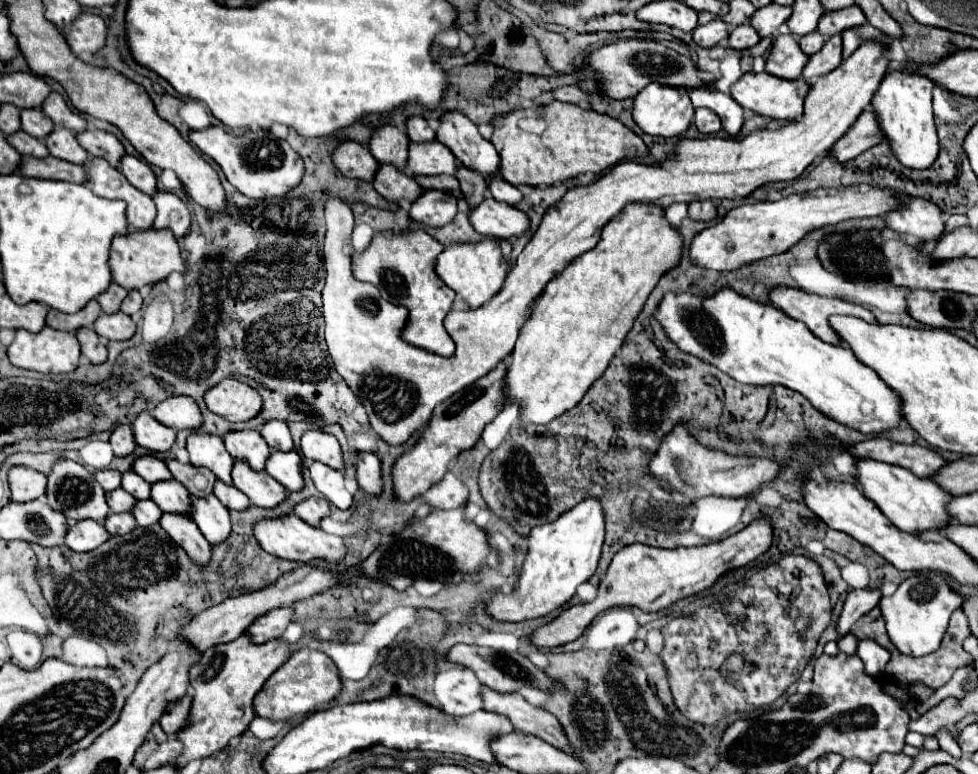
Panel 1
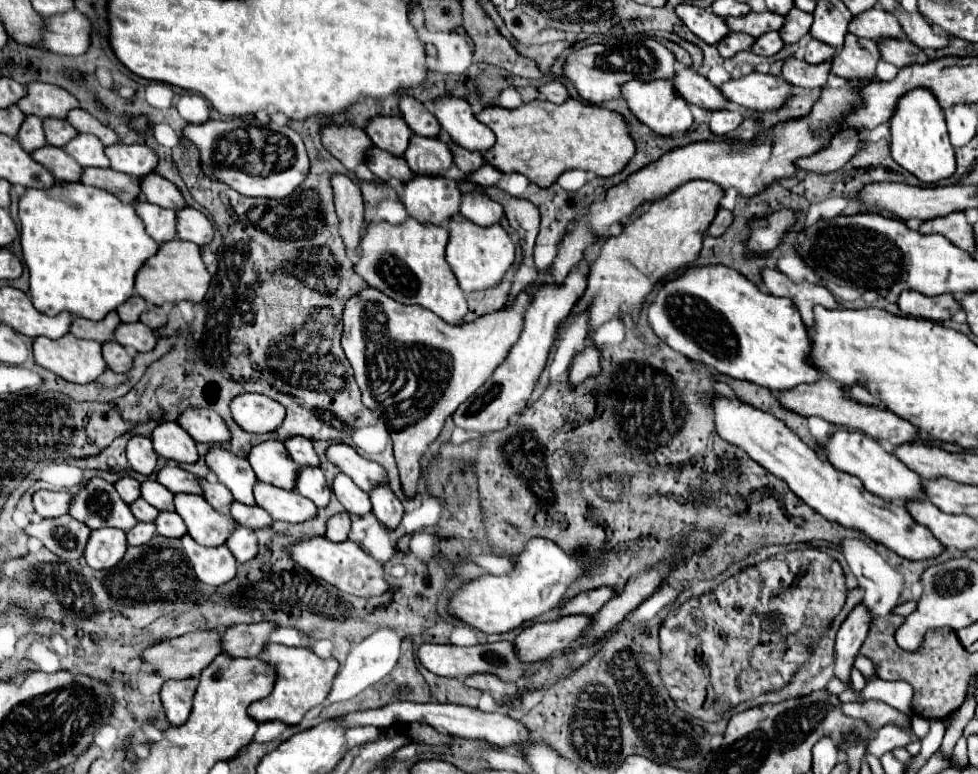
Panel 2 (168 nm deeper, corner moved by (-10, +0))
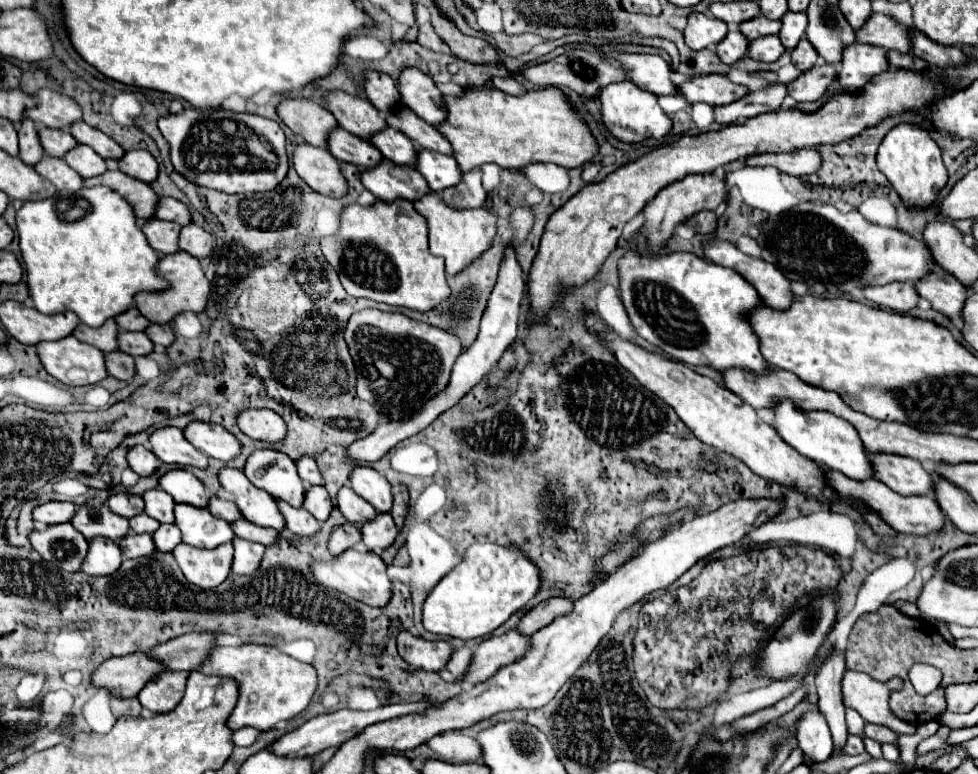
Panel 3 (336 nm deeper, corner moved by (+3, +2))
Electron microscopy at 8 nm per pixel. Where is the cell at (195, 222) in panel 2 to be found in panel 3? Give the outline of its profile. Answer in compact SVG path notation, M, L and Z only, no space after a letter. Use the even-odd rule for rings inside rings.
M190 223L190 225L182 227L178 245L180 245L182 251L190 253L192 257L196 257L196 259L204 259L204 257L210 255L214 241L212 241L212 235L210 235L208 231L204 231L202 227Z

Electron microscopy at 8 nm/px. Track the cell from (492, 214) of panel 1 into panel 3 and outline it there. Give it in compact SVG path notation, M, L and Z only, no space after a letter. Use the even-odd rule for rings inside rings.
M472 169L464 173L464 181L460 185L448 187L442 191L442 199L446 205L454 209L476 209L482 207L486 201L486 191L482 187L482 171Z

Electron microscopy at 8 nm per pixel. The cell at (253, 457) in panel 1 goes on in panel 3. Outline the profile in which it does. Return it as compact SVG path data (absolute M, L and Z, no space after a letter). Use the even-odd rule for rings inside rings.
M272 449L254 451L246 461L244 473L252 485L264 489L274 499L286 501L296 509L302 507L306 489L296 473L294 461L288 455Z

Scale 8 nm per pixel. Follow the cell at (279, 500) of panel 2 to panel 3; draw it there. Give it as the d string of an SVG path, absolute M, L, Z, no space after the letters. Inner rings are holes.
M276 501L280 513L286 519L286 527L302 537L312 537L320 531L320 521L316 521L306 509L292 509L288 503L284 501Z

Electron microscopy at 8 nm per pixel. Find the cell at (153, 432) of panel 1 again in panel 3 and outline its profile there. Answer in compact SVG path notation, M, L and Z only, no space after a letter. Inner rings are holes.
M176 427L156 429L150 435L150 445L152 445L152 453L164 463L172 463L180 467L196 467L196 469L208 467L208 457L202 451L196 451L196 447L190 445L184 433Z

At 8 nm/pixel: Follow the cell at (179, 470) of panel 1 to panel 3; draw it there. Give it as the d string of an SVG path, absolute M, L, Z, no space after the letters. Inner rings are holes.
M212 497L208 509L214 513L214 517L224 519L224 521L228 521L228 523L232 523L232 521L236 521L236 519L242 517L240 509L238 509L234 503L228 503L228 501L220 499L220 497Z

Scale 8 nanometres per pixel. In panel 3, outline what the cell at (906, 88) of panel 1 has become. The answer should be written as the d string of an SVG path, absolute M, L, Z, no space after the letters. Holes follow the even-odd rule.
M902 123L894 127L882 141L878 149L878 169L886 175L890 185L900 195L904 207L908 209L928 209L934 207L938 193L948 183L948 171L942 163L942 151L932 141L930 133L920 125Z

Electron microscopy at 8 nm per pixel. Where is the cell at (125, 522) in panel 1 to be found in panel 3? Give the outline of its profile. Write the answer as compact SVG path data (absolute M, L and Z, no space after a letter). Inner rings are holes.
M126 535L120 543L120 549L122 549L122 555L124 557L146 557L146 555L152 555L156 551L156 545L152 541L150 535Z

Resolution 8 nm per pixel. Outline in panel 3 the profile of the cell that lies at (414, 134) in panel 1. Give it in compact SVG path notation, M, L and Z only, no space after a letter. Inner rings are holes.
M364 71L364 93L382 115L390 113L390 109L400 103L396 81L386 73Z

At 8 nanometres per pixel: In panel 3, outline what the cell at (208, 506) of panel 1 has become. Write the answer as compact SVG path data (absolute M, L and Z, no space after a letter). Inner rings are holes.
M240 537L234 539L234 565L232 571L236 575L252 575L264 557L264 545L244 541Z

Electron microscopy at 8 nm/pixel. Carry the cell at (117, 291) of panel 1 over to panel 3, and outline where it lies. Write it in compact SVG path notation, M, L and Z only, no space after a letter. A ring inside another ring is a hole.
M132 307L126 313L118 315L116 323L122 331L146 331L150 327L150 321L146 317L142 317L136 307Z

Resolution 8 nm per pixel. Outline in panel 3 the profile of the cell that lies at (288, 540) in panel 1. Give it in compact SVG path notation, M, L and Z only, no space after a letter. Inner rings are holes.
M348 549L344 555L334 557L332 561L316 561L310 565L314 577L330 587L330 589L338 589L340 593L362 601L370 607L384 607L390 597L392 597L392 583L386 575L386 563L380 559L380 555L372 553L372 551L356 551L356 549Z

